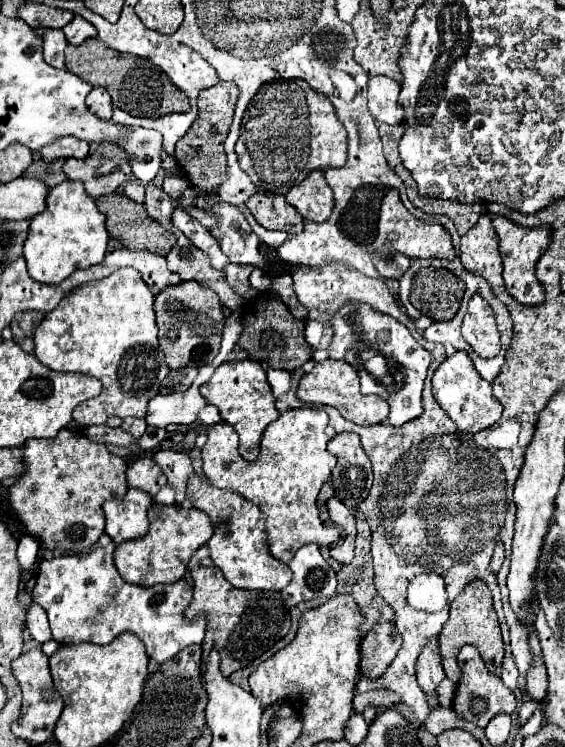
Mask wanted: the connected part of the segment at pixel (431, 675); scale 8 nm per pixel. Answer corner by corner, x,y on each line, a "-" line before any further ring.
438,638
426,640
418,662
416,662
416,676
420,688
428,694
434,696
436,686
444,680
444,670
442,670
442,658
440,658
440,646

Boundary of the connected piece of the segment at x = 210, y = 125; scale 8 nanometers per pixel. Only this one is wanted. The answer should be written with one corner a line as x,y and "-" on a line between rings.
220,82
216,86
202,90
198,96
198,118
176,144
176,162
182,168
184,176
192,186
208,194
216,192
216,188
224,180
226,152
222,144
226,140
226,134
234,116
236,98
238,98
238,88
232,82

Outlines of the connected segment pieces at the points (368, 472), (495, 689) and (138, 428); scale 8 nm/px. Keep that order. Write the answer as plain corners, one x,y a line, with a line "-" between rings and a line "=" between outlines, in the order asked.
336,434
328,442
328,452
338,458
338,464
330,474
334,496
348,508
356,508
372,486
372,464
360,446
358,434
=
464,646
458,654
458,666
462,670
462,678
456,686
456,696
454,696
454,704
452,710
464,718
474,722
480,728
486,728
486,724
500,712
512,714
516,710
516,696
512,690
508,690
502,680
496,674
490,674
478,654
478,650
474,646
=
124,418
122,428
130,432
132,436
142,436
146,430
146,420
144,418

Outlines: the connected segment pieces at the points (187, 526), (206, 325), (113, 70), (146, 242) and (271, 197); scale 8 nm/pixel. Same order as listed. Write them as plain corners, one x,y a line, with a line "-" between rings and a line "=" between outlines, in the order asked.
154,504
152,510
148,512
150,518
150,530
146,536
136,538
136,540
126,540
124,544
118,544
114,550
114,564
120,572
120,576
138,586
154,586
162,582
176,582
186,574
186,564
192,556
194,550
204,546
214,528
212,520
196,510
196,508
182,508
178,504
174,506
162,506
=
194,280
166,286
154,300
158,340
168,368
210,364
220,350
224,314
218,296
=
90,38
84,44
66,46
66,70
80,76
90,86
102,86
110,92
112,102
116,108
132,114
132,116
146,116
146,118
158,118
172,112
188,112
188,96
184,96
182,90
178,90
170,78
156,68
150,60
138,58
134,54
120,54
112,48
108,48
98,38
=
108,194
108,196
96,198
96,206
106,216
108,234
112,238
120,240
126,248
130,248
130,250
148,250
148,252
158,254
158,256
166,256
174,248
176,236
172,232
166,232
158,222
154,222
150,216
146,216
146,210
144,210
142,204
136,204
136,202
132,202
130,198
122,196
122,194
=
256,192
246,200
246,208
266,230
282,230
288,234
302,232
304,218
280,194

